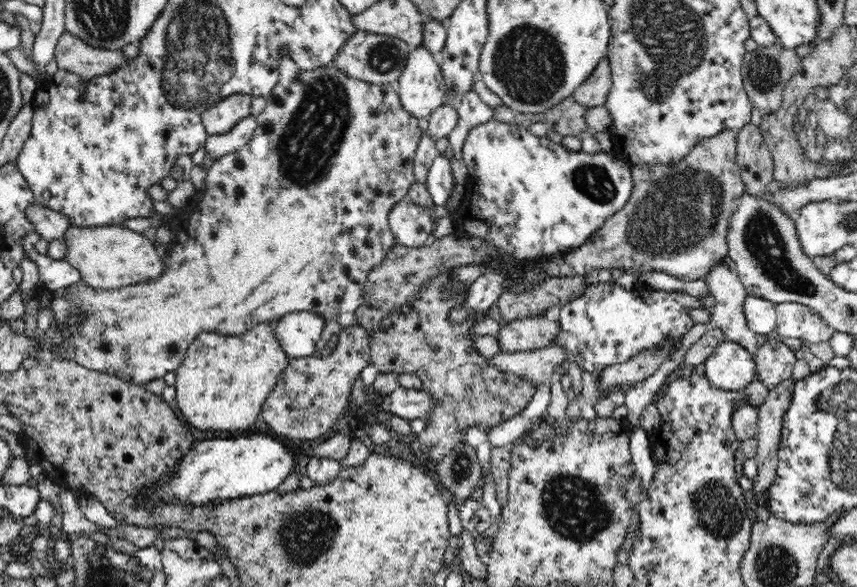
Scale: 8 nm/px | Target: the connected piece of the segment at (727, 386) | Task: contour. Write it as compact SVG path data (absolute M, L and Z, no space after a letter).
M723 341L705 361L708 382L723 391L742 391L754 379L754 356L736 342Z

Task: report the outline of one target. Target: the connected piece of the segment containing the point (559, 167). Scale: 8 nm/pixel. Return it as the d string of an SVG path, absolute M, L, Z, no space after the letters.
M492 118L484 124L470 128L462 142L461 155L472 178L474 200L468 206L470 218L492 220L492 222L470 222L464 228L468 234L472 234L470 237L484 241L486 245L498 251L496 261L488 256L488 259L478 266L483 266L483 274L484 272L503 274L505 291L511 294L528 294L550 281L552 277L543 270L544 260L548 260L548 257L556 253L567 253L582 246L602 228L609 216L627 205L635 187L629 164L616 159L610 152L588 154L584 151L572 151L552 142L548 136L535 136L516 122L504 123Z

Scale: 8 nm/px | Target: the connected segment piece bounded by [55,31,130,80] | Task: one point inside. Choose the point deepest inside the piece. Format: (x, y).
(72, 54)

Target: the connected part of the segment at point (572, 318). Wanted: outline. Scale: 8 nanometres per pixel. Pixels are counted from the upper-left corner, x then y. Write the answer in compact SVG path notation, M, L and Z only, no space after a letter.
M602 282L594 284L574 300L565 303L560 308L559 324L561 332L550 343L550 347L564 347L568 355L573 355L575 362L584 371L588 371L597 378L606 367L623 363L633 359L646 351L663 351L671 348L670 356L680 349L686 334L696 325L690 312L703 310L702 302L705 296L690 296L683 291L665 292L664 290L640 290L638 287L628 292L616 283Z

